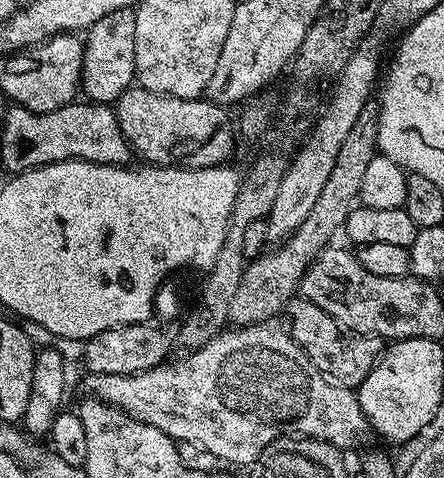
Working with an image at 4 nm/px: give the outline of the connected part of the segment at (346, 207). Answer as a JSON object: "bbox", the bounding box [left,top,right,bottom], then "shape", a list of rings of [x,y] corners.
{"bbox":[229,100,380,327],"shape":[[[369,100],[362,108],[362,112],[358,112],[358,120],[354,120],[354,124],[350,128],[350,132],[346,135],[346,140],[342,144],[342,148],[338,151],[338,156],[334,160],[334,168],[330,168],[330,176],[326,179],[326,185],[322,188],[322,192],[318,192],[318,200],[314,204],[314,208],[310,211],[310,216],[306,216],[306,220],[302,220],[302,224],[289,236],[279,243],[277,250],[269,249],[267,252],[261,253],[259,258],[253,258],[248,265],[244,267],[244,275],[242,276],[242,284],[238,284],[238,292],[234,296],[234,301],[230,304],[229,323],[233,327],[252,326],[256,322],[270,322],[277,316],[276,313],[283,311],[287,307],[289,300],[297,297],[300,281],[303,280],[308,265],[320,255],[323,250],[328,249],[332,238],[337,233],[341,233],[344,221],[350,216],[350,212],[357,205],[360,189],[362,188],[362,176],[366,176],[366,168],[370,164],[370,160],[377,157],[376,140],[378,138],[378,120],[380,119],[380,108],[375,101]]]}

